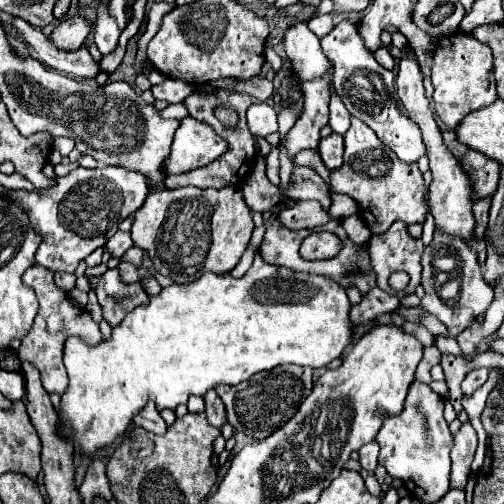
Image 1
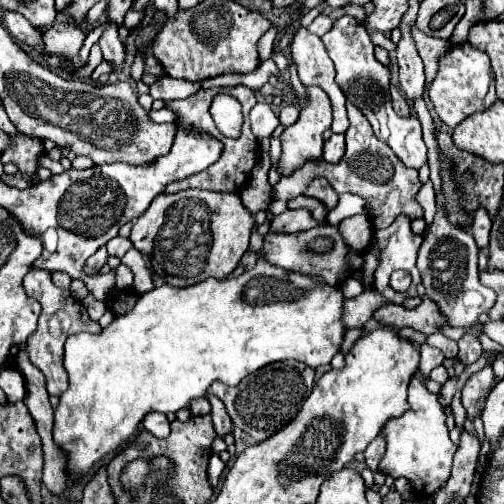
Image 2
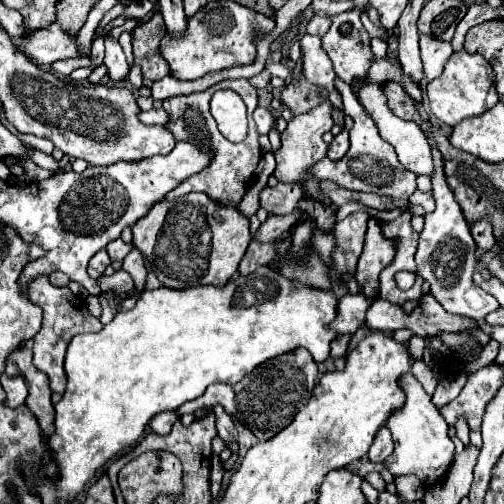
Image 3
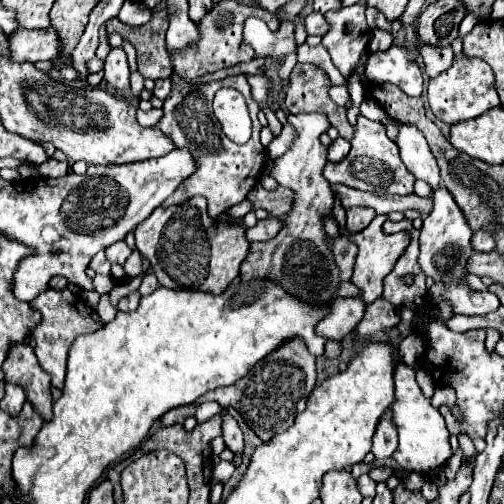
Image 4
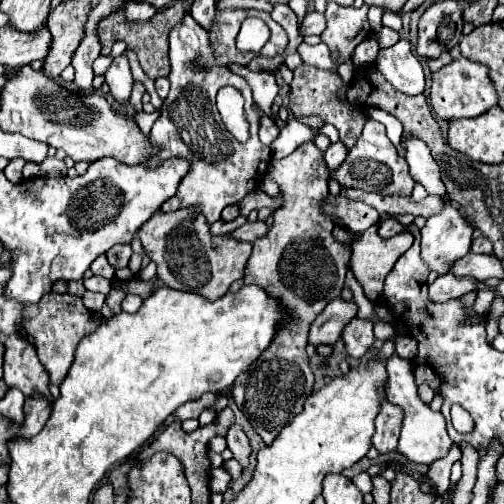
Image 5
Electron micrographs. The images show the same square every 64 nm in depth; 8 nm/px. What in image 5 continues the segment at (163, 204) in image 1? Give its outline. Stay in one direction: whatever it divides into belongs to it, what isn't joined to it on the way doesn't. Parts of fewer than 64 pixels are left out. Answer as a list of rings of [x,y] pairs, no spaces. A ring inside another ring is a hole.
[[[198,208],[176,212],[156,212],[138,232],[148,256],[158,264],[158,278],[174,290],[186,290],[214,302],[222,298],[230,284],[244,278],[252,244],[238,242],[232,236],[208,234],[208,222]],[[212,268],[212,270],[210,270]]]

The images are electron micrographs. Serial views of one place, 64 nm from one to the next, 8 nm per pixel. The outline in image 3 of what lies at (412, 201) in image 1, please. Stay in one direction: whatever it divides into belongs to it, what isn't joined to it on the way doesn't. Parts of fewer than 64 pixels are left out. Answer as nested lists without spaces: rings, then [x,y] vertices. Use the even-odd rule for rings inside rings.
[[[340,80],[340,84],[336,84],[336,88],[342,94],[344,112],[354,118],[354,126],[350,130],[350,150],[338,162],[330,162],[328,158],[320,160],[318,164],[312,166],[312,174],[320,180],[332,180],[338,186],[348,188],[348,190],[376,192],[380,196],[390,196],[392,202],[396,202],[390,208],[406,208],[408,198],[416,192],[416,176],[398,162],[398,156],[396,156],[396,150],[392,148],[392,144],[388,144],[380,136],[380,132],[376,132],[376,124],[364,114],[362,104],[352,94],[352,88],[348,84],[344,84],[344,80]],[[278,184],[274,188],[264,188],[260,192],[260,206],[268,210],[268,214],[290,214],[296,210],[298,202],[302,200],[302,188],[300,186],[292,186],[292,184]]]

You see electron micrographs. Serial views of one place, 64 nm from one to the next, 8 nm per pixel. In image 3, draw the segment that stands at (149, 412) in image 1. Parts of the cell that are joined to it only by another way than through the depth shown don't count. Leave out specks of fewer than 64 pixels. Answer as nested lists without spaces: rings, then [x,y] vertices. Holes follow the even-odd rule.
[[[162,412],[160,416],[156,416],[156,420],[150,420],[150,428],[156,432],[156,434],[168,434],[172,424],[180,420],[180,414],[178,412]]]

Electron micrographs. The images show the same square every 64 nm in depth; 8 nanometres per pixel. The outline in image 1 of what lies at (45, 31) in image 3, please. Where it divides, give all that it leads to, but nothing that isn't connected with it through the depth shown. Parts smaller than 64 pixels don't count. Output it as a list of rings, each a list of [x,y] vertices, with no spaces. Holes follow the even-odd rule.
[[[74,16],[74,18],[66,20],[66,22],[60,22],[52,30],[50,40],[60,50],[68,50],[68,52],[78,50],[84,44],[84,40],[88,38],[90,28],[92,28],[92,24],[88,20],[84,20],[82,16]]]

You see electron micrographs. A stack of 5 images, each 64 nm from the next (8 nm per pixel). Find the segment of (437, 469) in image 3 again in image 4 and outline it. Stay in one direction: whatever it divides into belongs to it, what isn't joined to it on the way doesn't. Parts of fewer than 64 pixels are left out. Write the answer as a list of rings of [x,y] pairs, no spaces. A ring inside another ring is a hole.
[[[398,362],[398,366],[394,368],[394,396],[396,400],[392,404],[392,412],[394,424],[398,428],[398,448],[394,452],[394,458],[400,464],[400,468],[426,474],[428,470],[442,466],[452,456],[450,434],[440,412],[420,392],[416,384],[416,372],[412,366]]]

